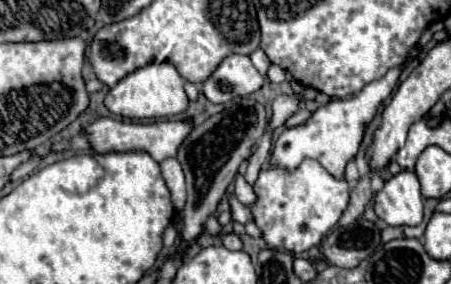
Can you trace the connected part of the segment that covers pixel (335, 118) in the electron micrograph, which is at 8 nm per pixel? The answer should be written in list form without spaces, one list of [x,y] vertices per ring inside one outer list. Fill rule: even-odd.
[[[413,46],[409,50],[409,54],[405,56],[403,64],[387,70],[387,74],[381,80],[375,80],[373,84],[367,84],[357,96],[349,98],[349,100],[331,100],[329,104],[317,108],[311,118],[305,124],[299,126],[291,126],[285,128],[283,134],[277,138],[275,142],[275,150],[271,156],[271,164],[277,166],[285,166],[285,168],[295,168],[299,166],[299,162],[303,162],[303,158],[315,158],[319,160],[331,174],[335,174],[337,178],[341,178],[345,174],[345,164],[355,158],[355,154],[359,152],[361,140],[363,140],[363,130],[365,124],[371,122],[371,118],[377,112],[377,106],[391,94],[391,90],[395,88],[405,64],[409,64],[411,60],[415,60],[421,54],[421,46]]]

